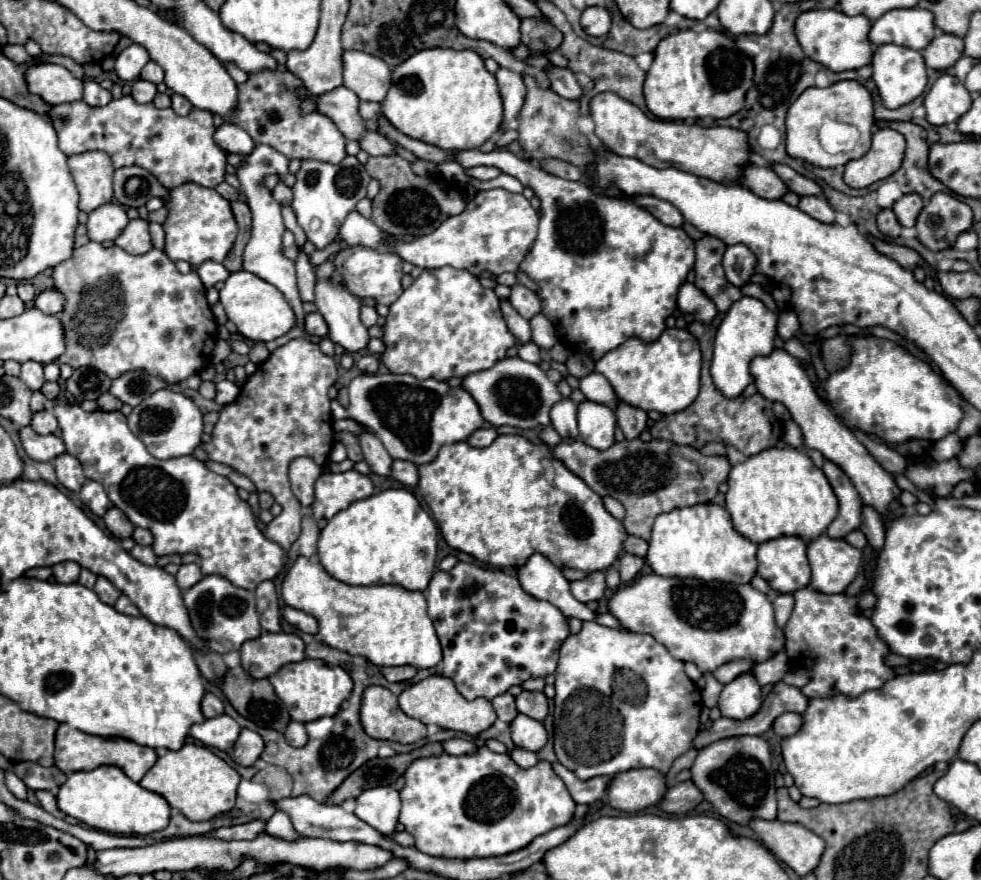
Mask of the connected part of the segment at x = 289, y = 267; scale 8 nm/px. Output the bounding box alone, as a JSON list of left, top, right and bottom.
[235,145,305,329]

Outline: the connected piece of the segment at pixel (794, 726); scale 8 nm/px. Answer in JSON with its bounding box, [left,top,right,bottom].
[773,713,801,737]

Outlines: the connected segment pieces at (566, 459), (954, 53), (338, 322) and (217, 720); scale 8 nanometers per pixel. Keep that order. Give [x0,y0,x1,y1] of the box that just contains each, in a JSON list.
[[553,439,731,541],[923,33,963,69],[315,277,369,351],[189,713,241,753]]

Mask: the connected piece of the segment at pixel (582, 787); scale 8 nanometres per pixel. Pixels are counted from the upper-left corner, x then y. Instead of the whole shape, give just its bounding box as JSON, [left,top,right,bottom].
[553,763,613,805]

